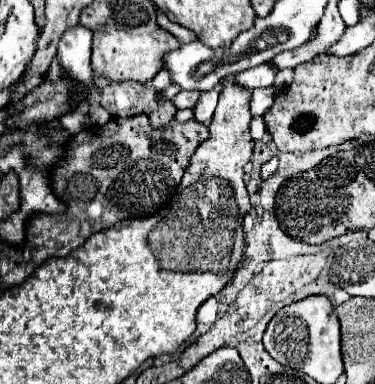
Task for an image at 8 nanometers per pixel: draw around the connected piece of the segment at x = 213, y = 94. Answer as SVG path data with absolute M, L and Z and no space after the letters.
M217 84L213 90L201 94L197 106L193 108L193 112L195 112L195 120L201 120L203 124L209 124L209 122L211 122L213 112L215 112L215 106L217 106L219 92L221 92L221 84Z

